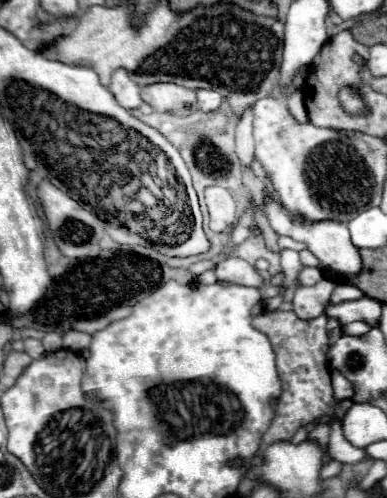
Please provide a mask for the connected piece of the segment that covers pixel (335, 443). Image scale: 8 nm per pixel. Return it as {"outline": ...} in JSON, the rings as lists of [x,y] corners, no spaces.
{"outline":[[[337,419],[331,421],[331,437],[329,437],[329,457],[337,459],[341,463],[361,463],[367,459],[367,451],[365,449],[357,449],[353,447],[341,431],[341,425]]]}

